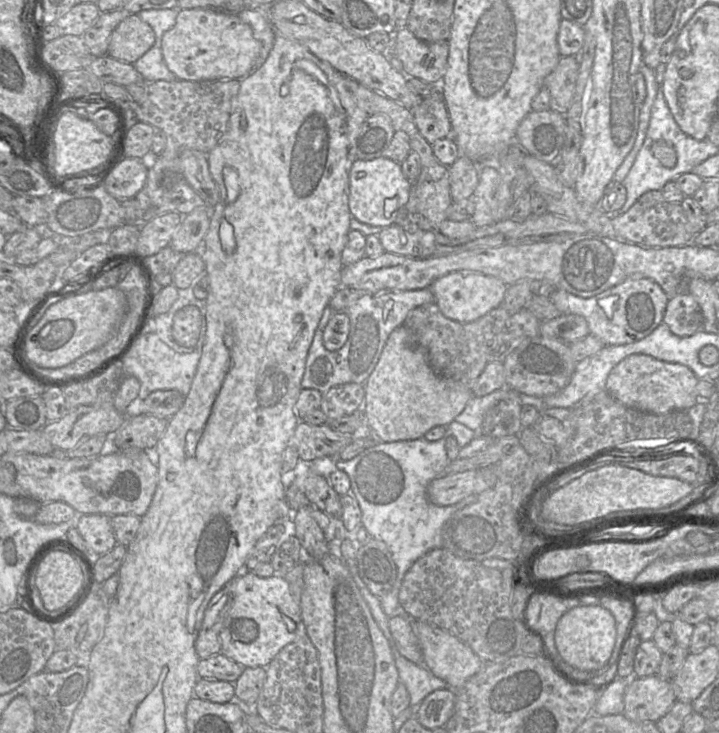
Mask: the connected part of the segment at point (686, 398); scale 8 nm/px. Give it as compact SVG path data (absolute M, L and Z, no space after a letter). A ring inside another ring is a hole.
M633 354L611 370L606 381L606 391L628 408L663 415L693 407L699 401L696 391L698 381L696 375L684 365L660 361L648 355Z

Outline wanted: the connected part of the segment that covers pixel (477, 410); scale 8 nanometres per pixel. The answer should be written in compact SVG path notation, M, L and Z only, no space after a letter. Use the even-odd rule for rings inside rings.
M507 386L482 397L472 396L455 420L474 432L479 431L486 413L499 401L508 398Z

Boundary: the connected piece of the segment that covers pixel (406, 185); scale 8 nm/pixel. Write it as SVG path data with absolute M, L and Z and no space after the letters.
M381 156L372 160L357 159L349 174L349 209L352 217L375 227L389 227L410 198L412 183L404 176L400 163Z

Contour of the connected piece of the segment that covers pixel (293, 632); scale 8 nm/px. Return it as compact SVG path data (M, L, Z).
M244 569L228 585L231 585L232 606L220 633L221 653L226 657L245 667L267 667L283 647L307 634L302 620L300 602L295 600L289 583L282 575L259 577L253 571Z

